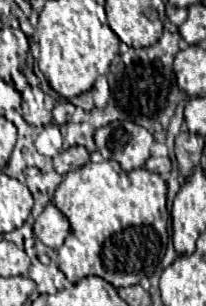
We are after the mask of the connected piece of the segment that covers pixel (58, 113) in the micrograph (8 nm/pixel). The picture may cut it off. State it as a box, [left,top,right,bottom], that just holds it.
[52,101,76,125]

